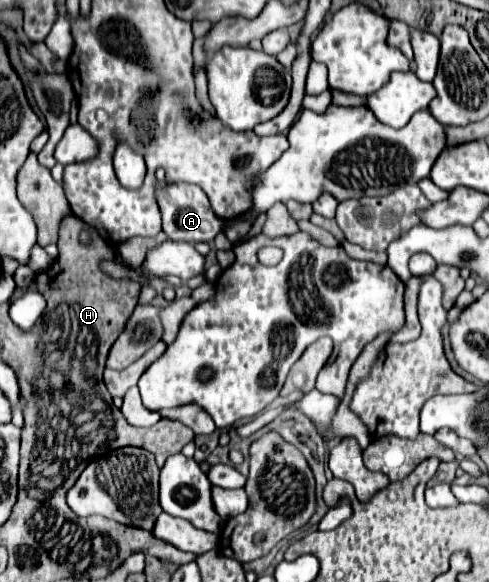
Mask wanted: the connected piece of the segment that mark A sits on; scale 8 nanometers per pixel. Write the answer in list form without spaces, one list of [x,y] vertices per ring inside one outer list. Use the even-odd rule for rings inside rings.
[[[165,182],[163,186],[157,188],[155,196],[163,218],[163,232],[167,234],[169,240],[189,242],[189,244],[213,242],[215,236],[221,232],[223,220],[213,214],[209,200],[199,186],[187,184],[187,182]]]

